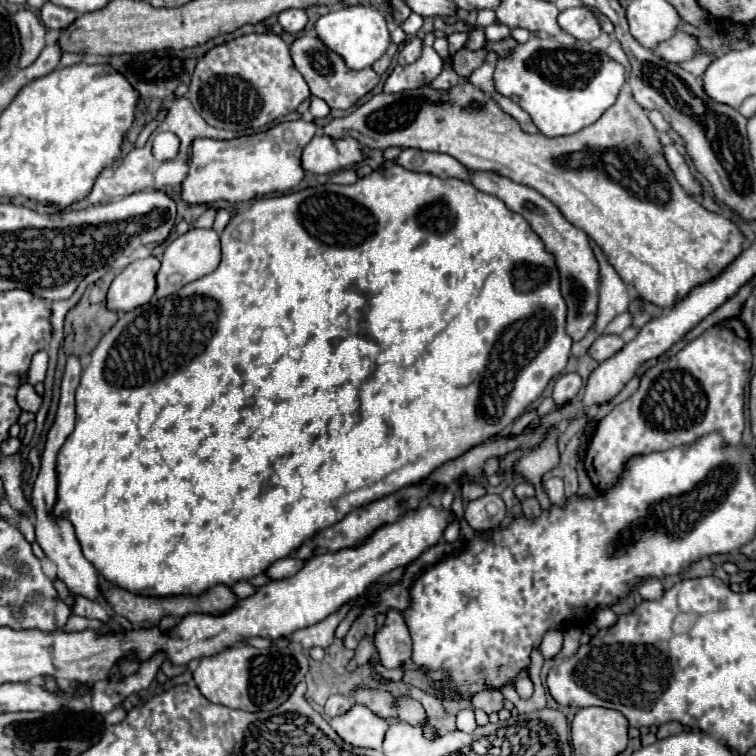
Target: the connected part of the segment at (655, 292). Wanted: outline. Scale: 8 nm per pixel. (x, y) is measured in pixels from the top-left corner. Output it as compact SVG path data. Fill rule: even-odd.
M470 82L458 84L448 92L436 92L430 86L422 86L416 90L406 90L406 94L376 94L352 114L330 120L322 132L334 140L354 138L364 148L372 150L400 146L450 154L472 172L498 172L500 176L534 188L546 196L568 222L582 228L602 248L620 278L636 288L642 300L664 310L670 310L696 286L720 276L724 268L744 250L744 234L740 228L722 214L706 210L678 184L674 172L670 172L670 166L662 156L664 146L648 118L648 110L644 110L626 90L620 92L616 104L608 108L598 122L576 134L560 138L522 132L520 124L510 114L500 110L488 94Z

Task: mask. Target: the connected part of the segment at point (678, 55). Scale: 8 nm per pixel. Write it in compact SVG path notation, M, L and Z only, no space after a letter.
M676 32L670 40L658 46L658 52L668 62L686 62L698 54L698 38L688 32Z

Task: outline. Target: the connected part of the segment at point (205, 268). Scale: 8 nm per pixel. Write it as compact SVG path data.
M210 228L210 230L188 230L186 234L178 236L174 242L170 242L162 254L162 266L156 274L156 298L164 298L170 296L174 292L178 292L180 288L184 288L186 284L214 272L220 264L220 238L218 234Z

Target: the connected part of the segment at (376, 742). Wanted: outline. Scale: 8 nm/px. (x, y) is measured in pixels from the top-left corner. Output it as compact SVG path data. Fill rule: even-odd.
M356 704L346 714L332 718L330 726L338 732L344 742L352 746L380 750L382 740L386 736L386 728L390 724L388 720L378 720L378 716L370 712L370 708L362 708L362 704Z

